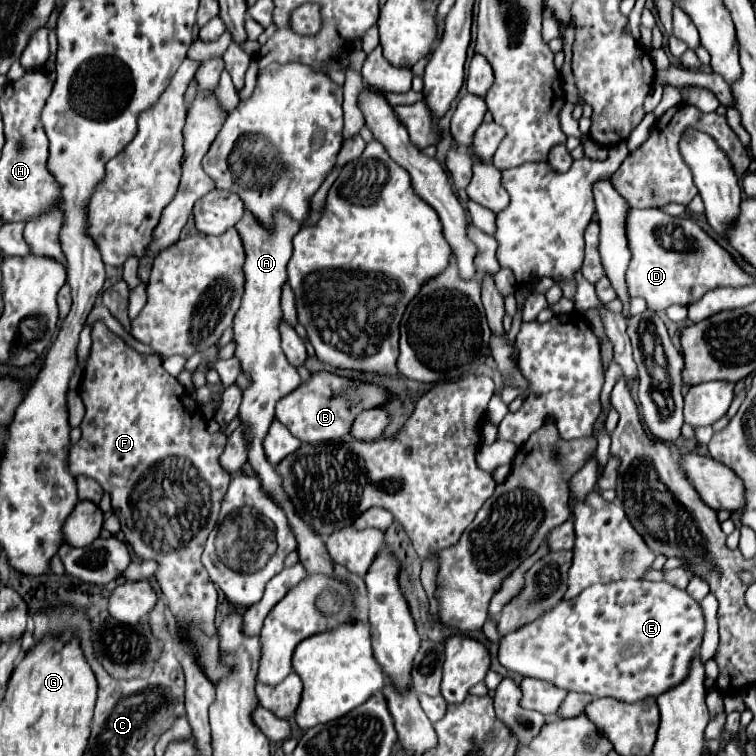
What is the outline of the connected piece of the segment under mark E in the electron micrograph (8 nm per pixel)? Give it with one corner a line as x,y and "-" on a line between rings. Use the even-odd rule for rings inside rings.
615,581
591,585
577,599
561,601
541,619
499,641
499,663
519,675
549,681
567,691
615,697
627,703
657,697
681,683
703,641
703,611
683,589
667,581

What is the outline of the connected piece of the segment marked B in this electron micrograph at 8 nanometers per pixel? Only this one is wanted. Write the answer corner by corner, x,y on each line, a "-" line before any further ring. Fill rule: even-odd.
321,371
313,373
307,383
301,383
293,393
279,399
277,419
291,431
291,435
301,439
303,443
331,441
349,435
355,415
365,409
377,407
381,401
385,401
385,391
377,385
353,383
333,373

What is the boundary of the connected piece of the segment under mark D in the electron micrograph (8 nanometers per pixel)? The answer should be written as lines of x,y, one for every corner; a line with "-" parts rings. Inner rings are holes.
631,209
627,237
633,255
627,269
629,293
643,297
651,311
665,311
675,303
691,305
715,287
745,287
755,281
735,263
729,251
689,217
671,217
661,209

